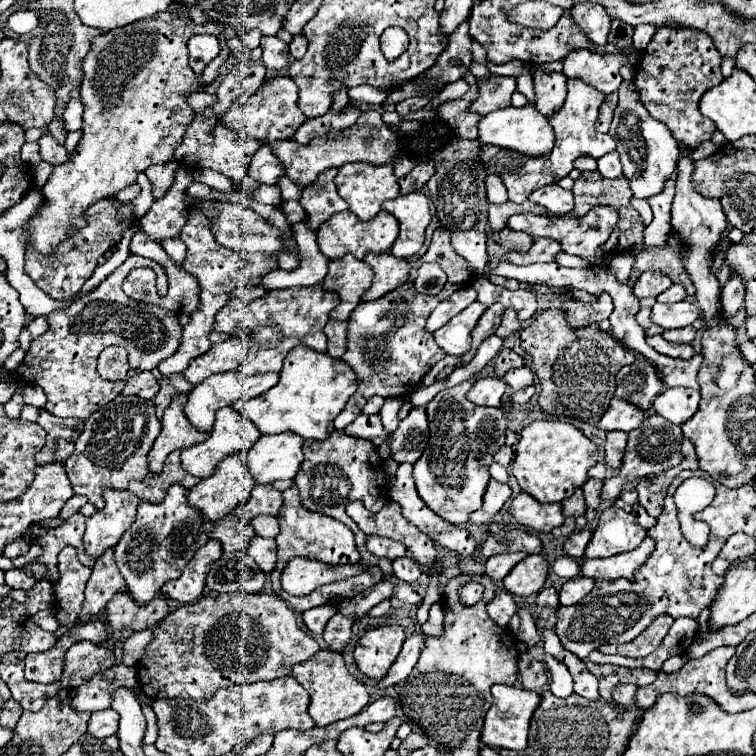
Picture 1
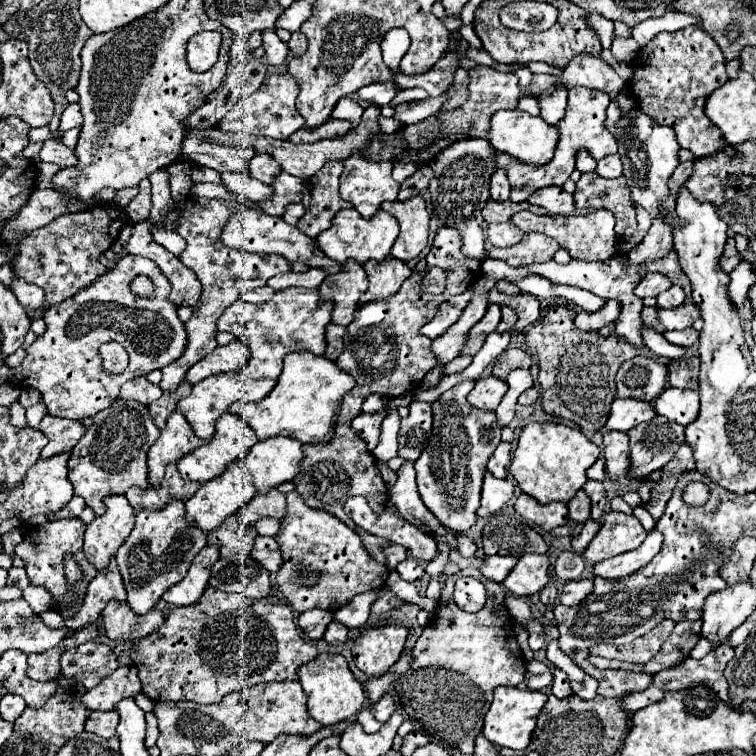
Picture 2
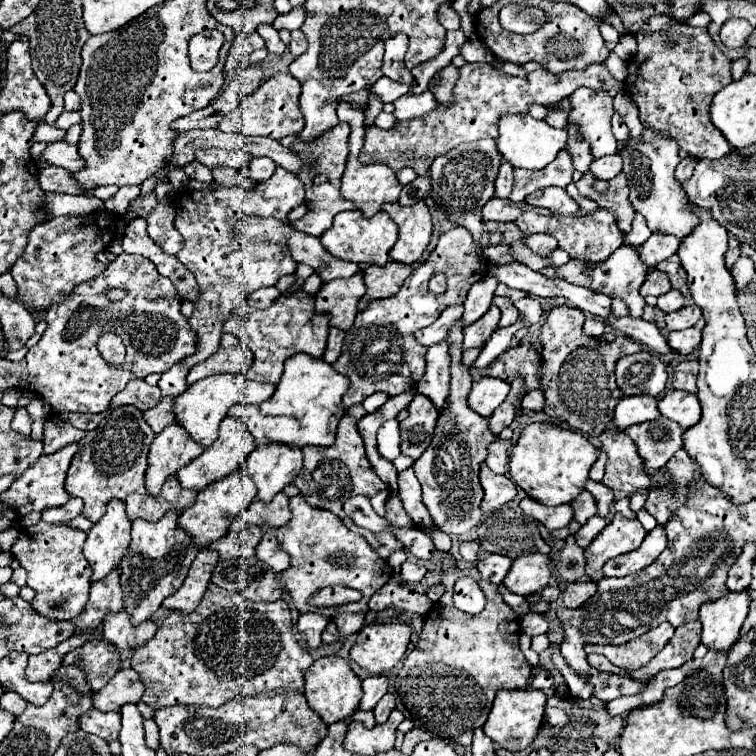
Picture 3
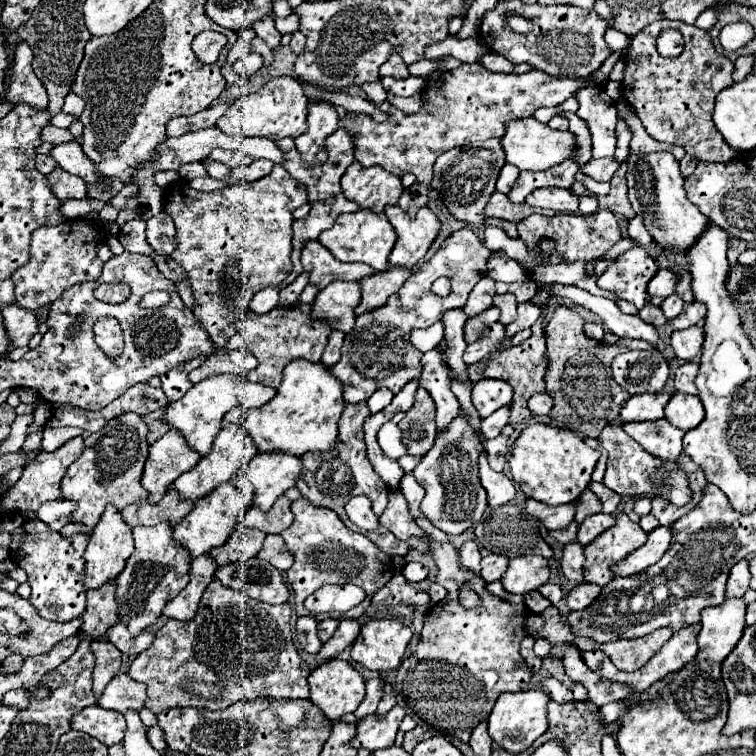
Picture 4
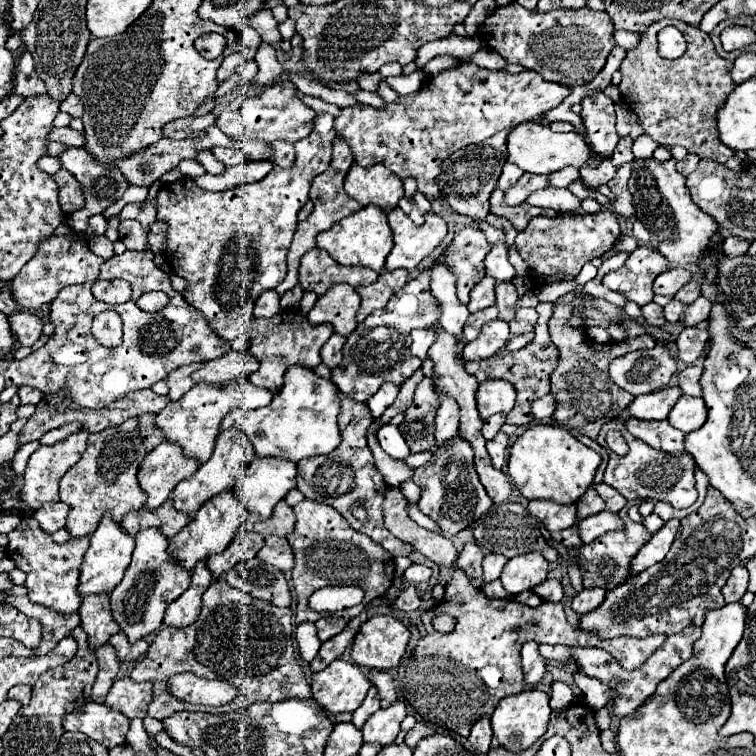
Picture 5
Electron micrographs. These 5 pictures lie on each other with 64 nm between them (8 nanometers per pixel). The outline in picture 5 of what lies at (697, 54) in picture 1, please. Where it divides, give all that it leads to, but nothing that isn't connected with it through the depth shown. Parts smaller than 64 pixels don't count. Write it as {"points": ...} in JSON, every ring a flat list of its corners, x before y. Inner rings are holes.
{"points":[[660,20,648,26,644,34,640,34,636,48,626,52,626,58,622,60,620,66,622,72,620,92,624,102,628,102,634,114,640,118,644,132,652,140,656,140,658,144,684,146,688,152,698,154,700,158,724,164,734,156,734,150,728,148,718,136,716,110,734,90,730,70,732,62,716,54,710,36,702,32,698,26,690,26,680,20],[666,26,676,26,688,42,686,54,676,60,664,60,658,56,656,50,658,46,656,34]]}

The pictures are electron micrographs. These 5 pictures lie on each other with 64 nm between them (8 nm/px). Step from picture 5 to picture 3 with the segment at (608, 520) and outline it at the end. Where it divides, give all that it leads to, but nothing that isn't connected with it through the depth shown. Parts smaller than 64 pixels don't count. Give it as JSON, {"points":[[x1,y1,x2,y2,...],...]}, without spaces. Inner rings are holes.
{"points":[[592,516,592,518,576,532,576,544,578,544,580,548,586,548,586,546,600,534,600,530,602,530,606,524,608,524,606,518]]}

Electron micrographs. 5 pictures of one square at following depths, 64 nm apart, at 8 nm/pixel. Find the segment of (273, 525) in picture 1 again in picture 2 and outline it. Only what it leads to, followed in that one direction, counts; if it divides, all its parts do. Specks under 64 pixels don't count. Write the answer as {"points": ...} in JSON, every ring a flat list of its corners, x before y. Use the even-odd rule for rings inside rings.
{"points":[[264,516,264,518,260,518,260,520,254,524,254,528,256,528,256,532,262,534,262,536,274,536,274,534,278,532,278,528,280,528,280,520,272,520,272,518]]}

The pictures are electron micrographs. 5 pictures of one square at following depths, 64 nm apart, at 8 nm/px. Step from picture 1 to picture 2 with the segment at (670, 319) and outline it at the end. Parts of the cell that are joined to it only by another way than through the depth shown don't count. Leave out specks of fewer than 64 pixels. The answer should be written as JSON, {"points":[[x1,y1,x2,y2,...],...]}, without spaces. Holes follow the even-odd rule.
{"points":[[684,302,676,308,658,308,658,320,666,330,684,330,698,320,700,310,692,302]]}

